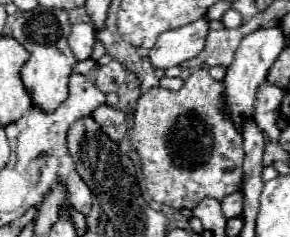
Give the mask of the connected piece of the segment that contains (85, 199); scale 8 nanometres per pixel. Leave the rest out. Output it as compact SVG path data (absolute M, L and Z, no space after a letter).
M76 170L68 174L66 188L68 188L68 204L86 216L92 208L92 192Z

